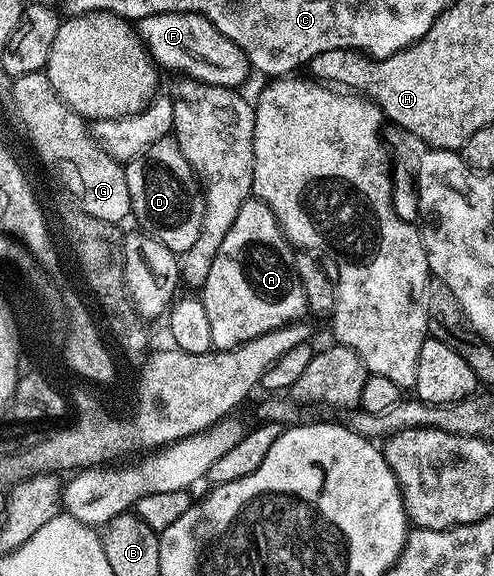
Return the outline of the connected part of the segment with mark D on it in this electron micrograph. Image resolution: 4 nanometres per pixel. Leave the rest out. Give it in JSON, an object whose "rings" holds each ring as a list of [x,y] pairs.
{"rings":[[[168,135],[160,138],[160,142],[152,142],[150,149],[137,160],[129,161],[125,169],[133,219],[138,219],[145,231],[164,242],[168,250],[185,254],[192,242],[200,238],[206,206],[200,195],[200,181],[178,148],[177,140]]]}

